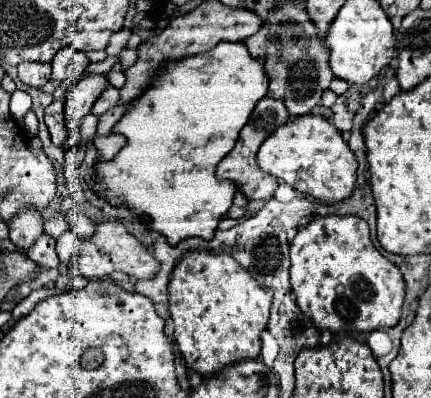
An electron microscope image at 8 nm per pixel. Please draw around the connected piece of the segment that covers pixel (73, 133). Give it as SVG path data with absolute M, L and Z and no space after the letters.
M88 74L70 90L68 100L66 100L68 136L65 140L69 149L81 142L80 122L90 112L90 108L94 106L94 102L102 94L102 90L106 90L106 86L108 86L106 74Z

